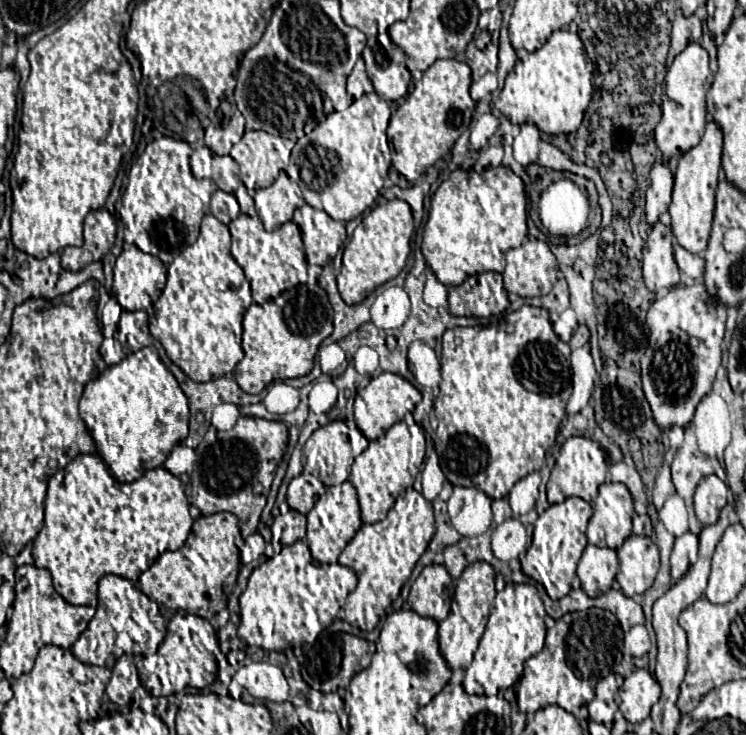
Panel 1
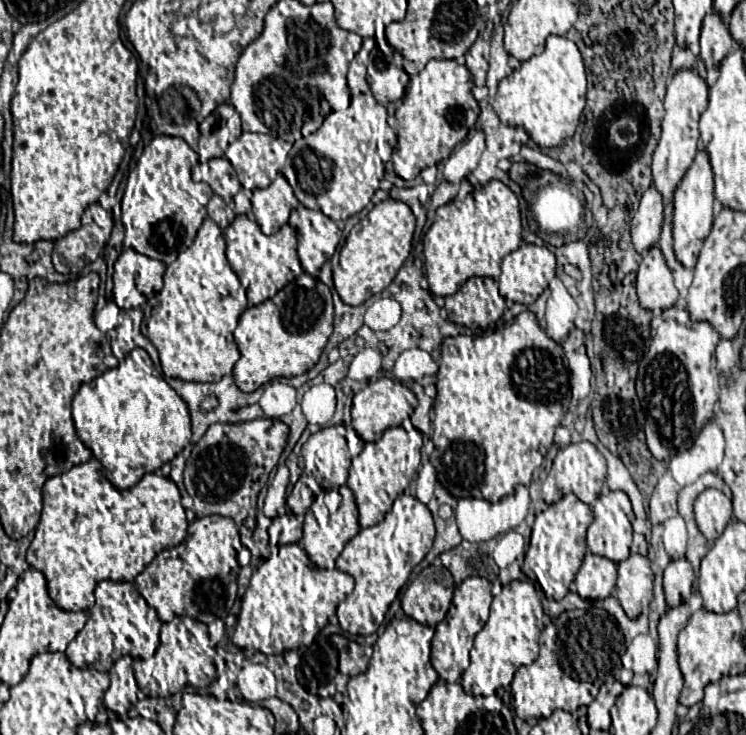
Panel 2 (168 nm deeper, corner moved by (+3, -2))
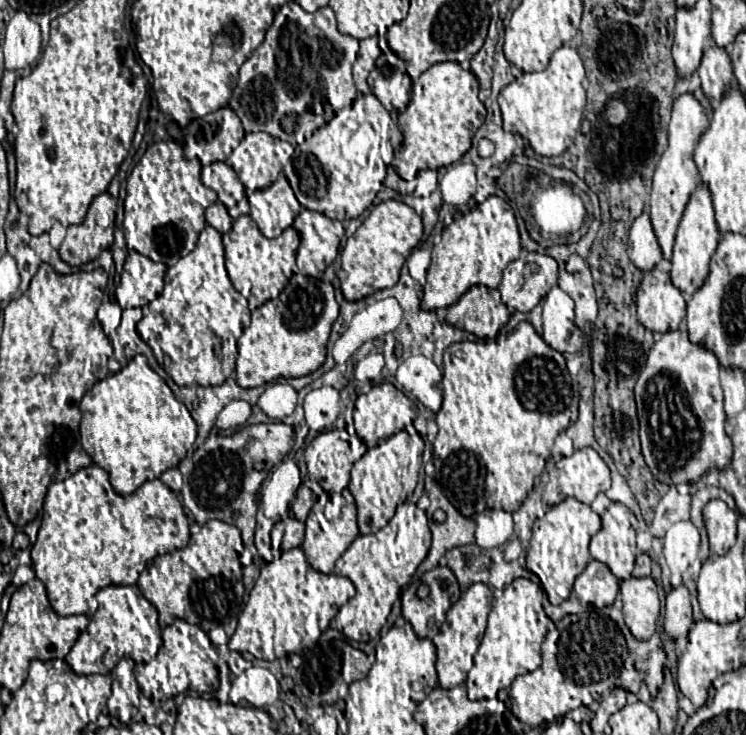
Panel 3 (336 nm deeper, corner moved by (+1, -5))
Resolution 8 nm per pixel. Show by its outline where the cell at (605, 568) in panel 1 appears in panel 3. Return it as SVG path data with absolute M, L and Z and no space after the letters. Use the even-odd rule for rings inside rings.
M591 561L575 579L575 595L581 605L593 605L597 609L607 607L613 605L617 593L619 581L615 579L615 575L611 575L609 567L599 561Z

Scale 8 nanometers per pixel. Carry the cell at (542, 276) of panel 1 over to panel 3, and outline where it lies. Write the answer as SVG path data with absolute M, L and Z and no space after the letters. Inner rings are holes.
M523 253L503 271L501 301L515 311L531 311L553 285L557 285L557 261L545 253Z

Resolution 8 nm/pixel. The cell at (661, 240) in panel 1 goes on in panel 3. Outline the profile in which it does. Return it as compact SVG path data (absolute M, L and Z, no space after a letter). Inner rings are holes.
M653 269L643 275L637 289L637 317L655 335L679 329L685 319L683 293L673 287L669 273Z

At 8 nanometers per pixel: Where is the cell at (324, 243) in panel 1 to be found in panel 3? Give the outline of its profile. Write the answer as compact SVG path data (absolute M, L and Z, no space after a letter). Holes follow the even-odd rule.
M303 209L293 227L299 231L301 245L297 249L297 267L302 274L320 278L327 265L333 263L345 235L343 223L329 219L317 211Z

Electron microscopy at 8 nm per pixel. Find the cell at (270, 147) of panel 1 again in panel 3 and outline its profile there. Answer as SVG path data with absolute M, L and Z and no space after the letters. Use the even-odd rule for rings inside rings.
M247 133L227 163L235 169L245 189L265 189L275 183L284 165L291 162L294 148L267 133Z

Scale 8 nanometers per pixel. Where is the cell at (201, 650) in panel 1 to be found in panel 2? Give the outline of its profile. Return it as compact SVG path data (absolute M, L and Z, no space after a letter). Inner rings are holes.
M175 616L171 622L163 623L160 631L160 644L149 659L135 659L133 662L134 675L140 690L149 697L168 697L182 691L186 685L207 687L217 678L217 669L225 672L228 667L217 649L211 646L207 625L188 616Z

